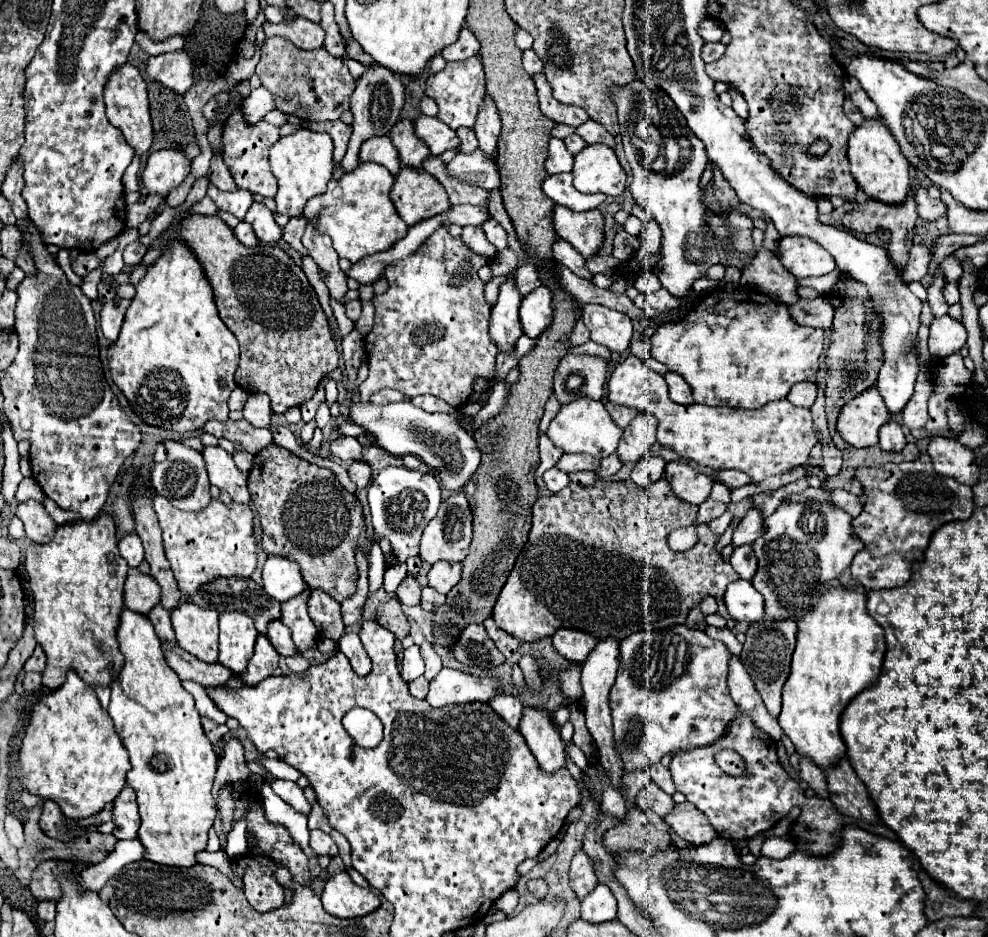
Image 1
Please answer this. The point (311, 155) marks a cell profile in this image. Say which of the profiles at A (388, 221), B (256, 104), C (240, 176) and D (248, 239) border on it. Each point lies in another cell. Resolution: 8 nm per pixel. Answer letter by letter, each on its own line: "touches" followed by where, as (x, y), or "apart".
A: touches (316, 195)
B: apart
C: touches (271, 168)
D: apart

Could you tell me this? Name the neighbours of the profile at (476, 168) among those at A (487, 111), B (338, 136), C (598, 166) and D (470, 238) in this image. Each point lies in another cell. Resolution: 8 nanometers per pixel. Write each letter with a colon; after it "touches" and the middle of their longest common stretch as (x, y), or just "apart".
A: touches (485, 154)
B: apart
C: apart
D: apart

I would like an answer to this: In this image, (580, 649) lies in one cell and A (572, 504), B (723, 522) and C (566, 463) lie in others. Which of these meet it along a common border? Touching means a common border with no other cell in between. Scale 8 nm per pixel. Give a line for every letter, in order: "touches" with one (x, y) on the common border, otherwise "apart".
A: touches (576, 628)
B: apart
C: apart

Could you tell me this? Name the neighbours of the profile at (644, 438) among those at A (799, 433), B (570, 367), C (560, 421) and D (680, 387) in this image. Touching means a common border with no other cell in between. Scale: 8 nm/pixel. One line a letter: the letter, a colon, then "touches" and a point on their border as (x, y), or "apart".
A: touches (656, 422)
B: apart
C: touches (619, 440)
D: apart

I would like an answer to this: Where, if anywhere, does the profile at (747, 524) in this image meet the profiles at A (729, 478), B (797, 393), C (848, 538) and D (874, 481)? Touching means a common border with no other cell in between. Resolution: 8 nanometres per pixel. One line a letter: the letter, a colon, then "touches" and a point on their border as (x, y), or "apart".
A: apart
B: apart
C: touches (760, 533)
D: apart

